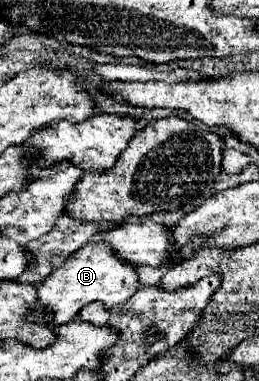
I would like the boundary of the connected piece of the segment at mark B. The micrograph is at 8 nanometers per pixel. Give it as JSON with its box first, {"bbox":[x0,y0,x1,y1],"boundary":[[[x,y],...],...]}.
{"bbox":[26,242,138,326],"boundary":[[[88,242],[82,250],[76,250],[60,268],[48,274],[36,288],[36,304],[34,310],[26,316],[30,322],[44,322],[44,314],[50,312],[52,324],[60,326],[70,322],[84,304],[102,302],[104,308],[114,308],[126,302],[130,296],[136,294],[138,288],[138,274],[132,264],[122,264],[116,260],[102,242]]]}

